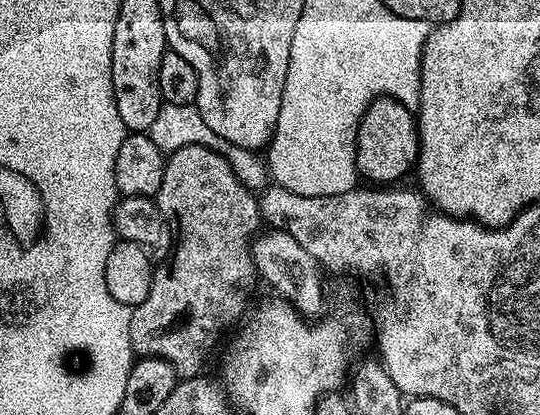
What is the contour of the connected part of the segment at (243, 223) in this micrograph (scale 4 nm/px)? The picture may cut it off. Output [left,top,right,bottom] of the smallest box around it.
[130,146,264,380]

